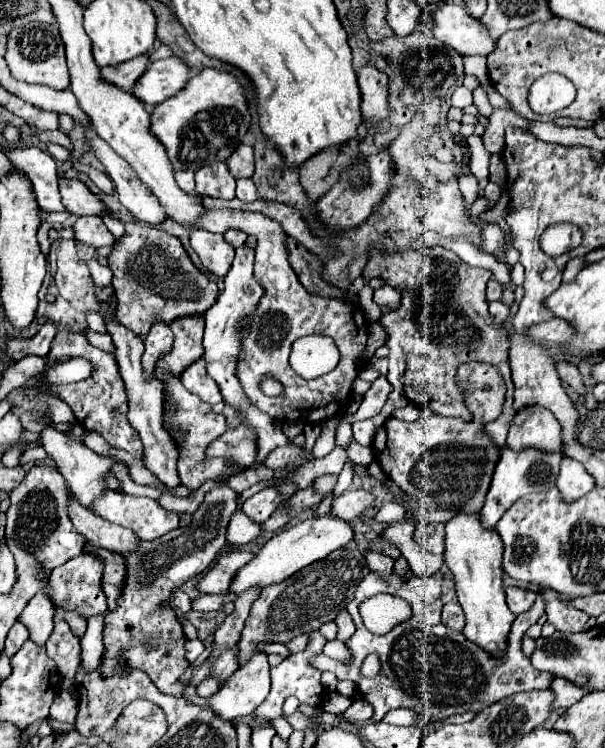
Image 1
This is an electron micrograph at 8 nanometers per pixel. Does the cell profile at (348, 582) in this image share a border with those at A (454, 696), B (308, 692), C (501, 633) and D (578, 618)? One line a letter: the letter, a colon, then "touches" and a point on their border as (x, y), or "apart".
A: touches (354, 589)
B: touches (311, 629)
C: apart
D: apart

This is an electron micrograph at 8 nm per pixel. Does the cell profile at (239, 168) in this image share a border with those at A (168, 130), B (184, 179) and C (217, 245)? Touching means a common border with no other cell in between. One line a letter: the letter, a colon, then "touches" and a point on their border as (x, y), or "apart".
A: touches (233, 152)
B: apart
C: apart

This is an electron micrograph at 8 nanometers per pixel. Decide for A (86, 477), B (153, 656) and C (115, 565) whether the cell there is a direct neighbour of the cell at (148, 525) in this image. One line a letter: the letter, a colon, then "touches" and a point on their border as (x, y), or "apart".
A: touches (96, 497)
B: touches (152, 540)
C: apart

